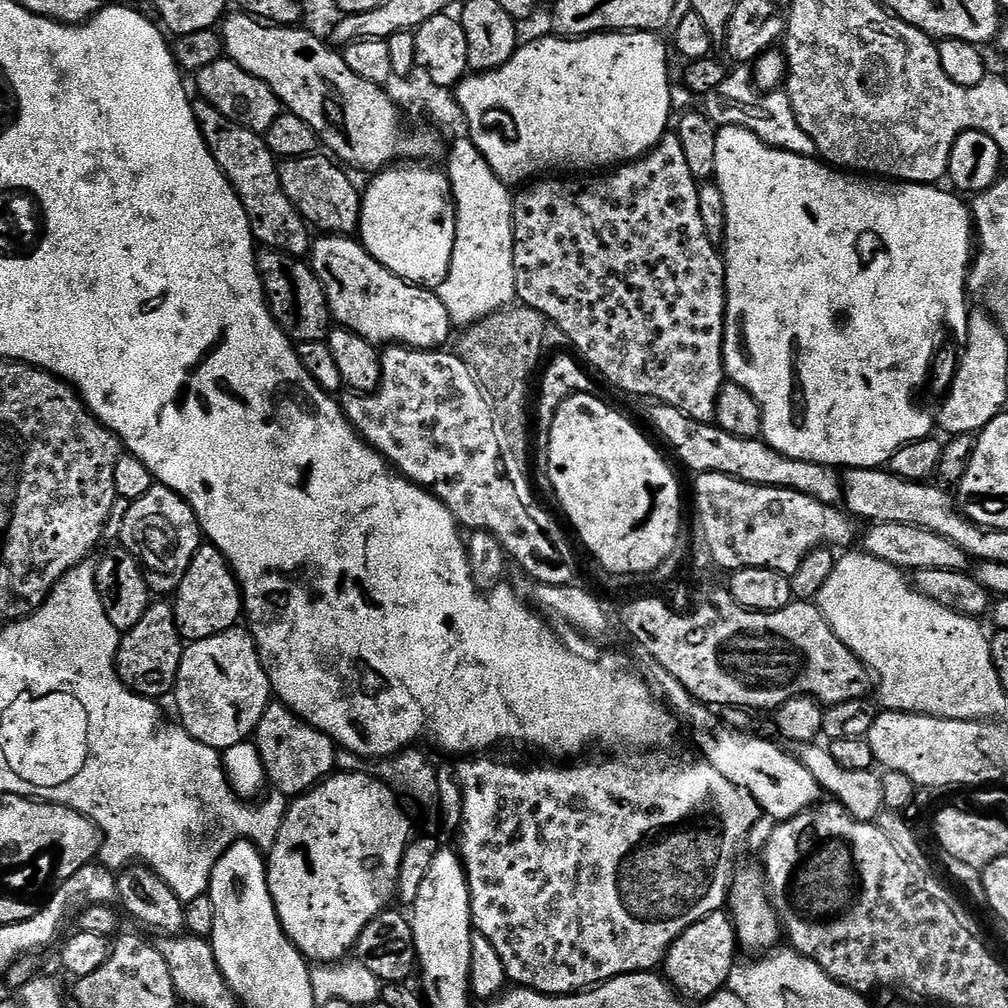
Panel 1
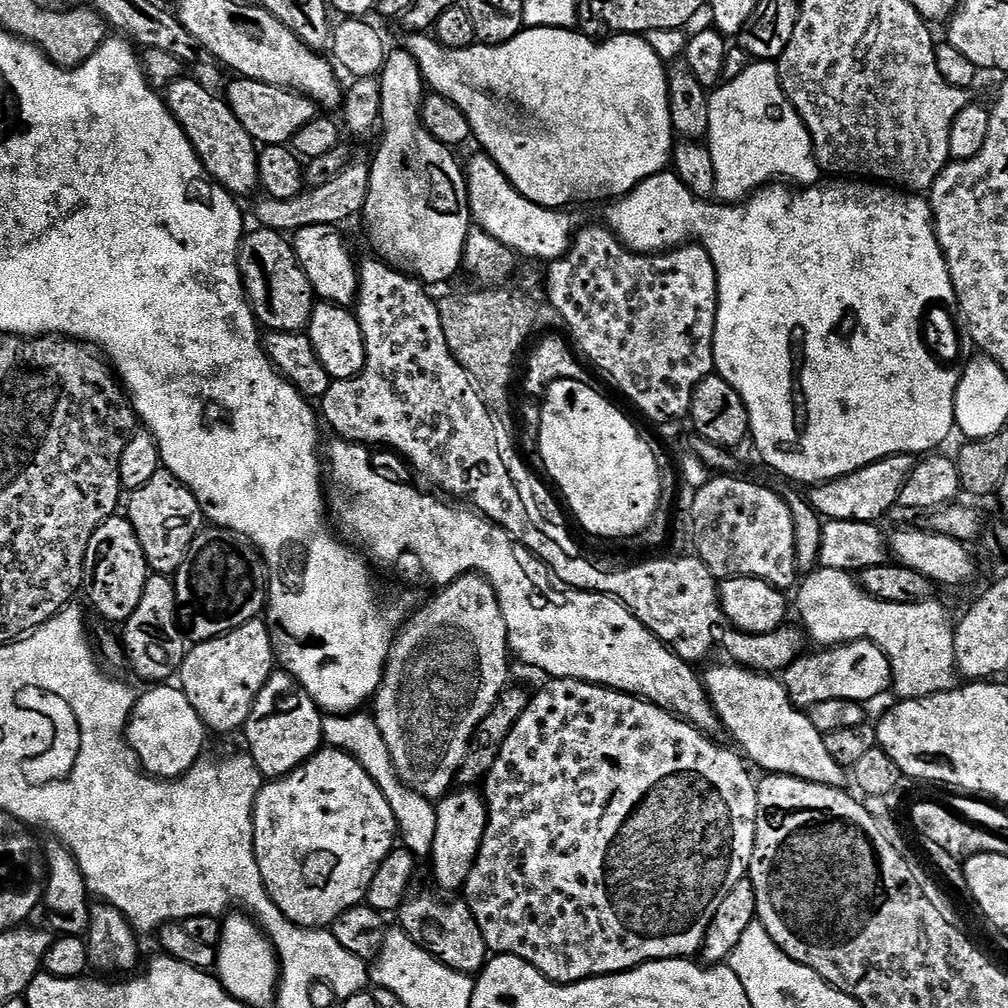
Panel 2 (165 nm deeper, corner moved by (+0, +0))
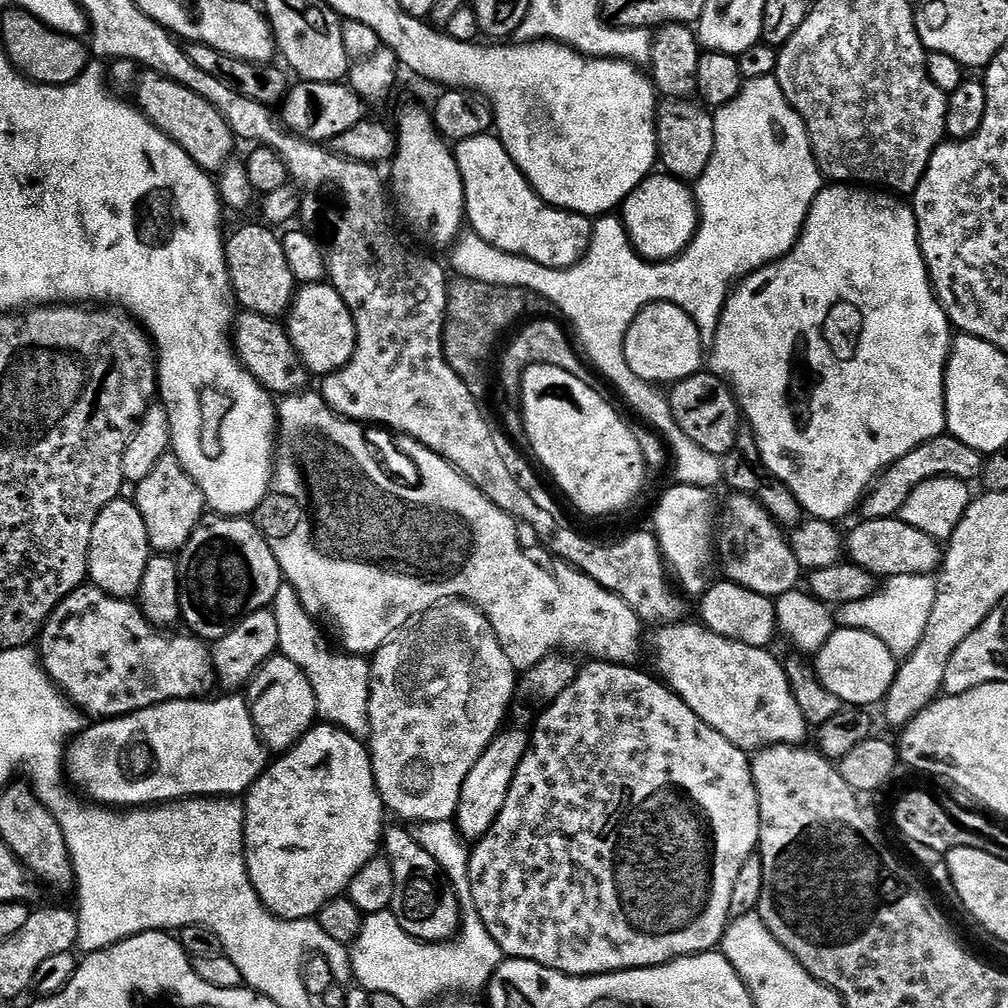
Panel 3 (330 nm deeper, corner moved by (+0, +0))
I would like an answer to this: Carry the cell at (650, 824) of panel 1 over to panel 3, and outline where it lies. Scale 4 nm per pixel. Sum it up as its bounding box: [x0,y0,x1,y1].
[468,659,760,976]

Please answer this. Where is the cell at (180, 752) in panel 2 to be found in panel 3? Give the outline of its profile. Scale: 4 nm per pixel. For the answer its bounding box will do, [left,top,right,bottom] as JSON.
[66,694,266,810]

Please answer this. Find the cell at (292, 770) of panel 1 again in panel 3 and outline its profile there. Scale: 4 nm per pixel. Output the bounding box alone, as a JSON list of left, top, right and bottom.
[246,654,318,754]

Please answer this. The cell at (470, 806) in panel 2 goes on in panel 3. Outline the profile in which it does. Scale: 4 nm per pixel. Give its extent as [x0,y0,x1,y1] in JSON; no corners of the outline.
[454,728,530,842]

